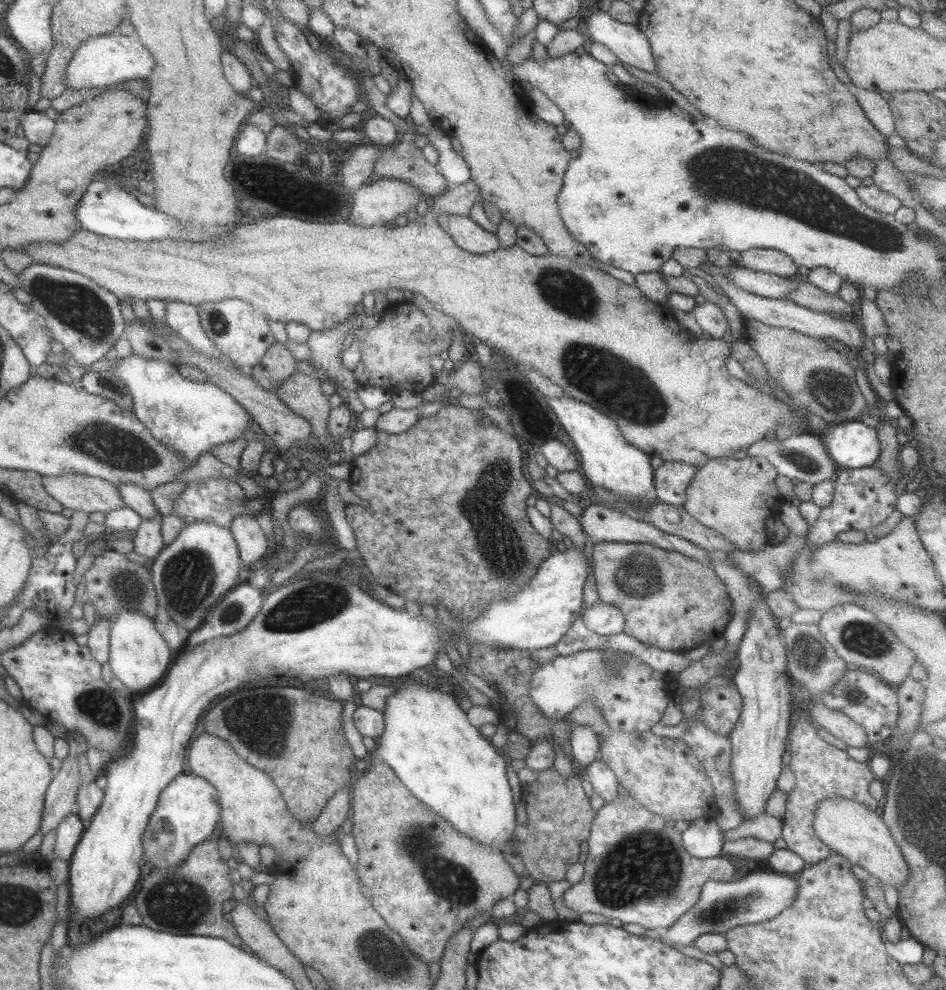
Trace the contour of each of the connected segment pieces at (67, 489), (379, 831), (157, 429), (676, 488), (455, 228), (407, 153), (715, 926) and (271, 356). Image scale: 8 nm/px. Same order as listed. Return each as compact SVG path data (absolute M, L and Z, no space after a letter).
M86 474L43 476L47 493L64 508L106 514L125 505L115 484Z
M386 763L370 765L359 778L354 792L350 819L353 824L351 834L359 854L358 876L372 892L374 910L394 932L398 932L408 950L428 965L441 960L447 940L471 916L490 911L498 900L513 897L520 889L520 876L516 875L502 852L457 831L450 821L426 808Z
M134 352L124 358L112 353L112 358L116 361L115 369L112 372L123 379L128 392L132 395L133 414L137 416L139 422L142 422L142 425L146 426L156 440L176 450L183 458L183 466L186 465L187 468L196 464L196 460L202 452L210 452L214 446L238 440L243 434L249 434L250 428L254 426L253 418L246 412L247 410L230 393L208 380L195 382L184 374L181 375L177 370L178 367L168 361L144 358Z
M665 459L655 472L655 498L669 505L683 505L686 502L688 487L694 480L697 469L694 465L685 462Z
M444 214L437 216L439 226L455 240L455 243L472 254L486 254L502 246L495 233L484 230L467 216Z
M404 134L402 142L376 157L374 174L378 178L402 180L416 186L428 200L444 195L450 184L436 165L426 160L423 149L415 145L414 134Z
M754 872L736 881L709 880L702 888L698 902L687 910L670 928L663 930L661 940L673 947L674 943L688 946L701 934L722 933L740 925L761 923L787 909L798 894L794 875L774 872Z
M274 341L258 364L252 367L252 376L277 396L279 384L297 371L297 361L285 344Z

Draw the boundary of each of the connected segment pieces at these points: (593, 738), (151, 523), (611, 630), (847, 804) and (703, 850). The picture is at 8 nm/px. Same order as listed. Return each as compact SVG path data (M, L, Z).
M573 725L571 729L571 748L575 767L582 774L590 764L600 758L602 738L592 727Z
M159 512L156 518L143 520L136 530L136 537L133 539L133 551L140 556L145 556L148 565L165 549L161 533L161 518L162 514Z
M599 601L592 607L585 607L582 614L583 622L588 630L601 637L622 633L625 617L618 608Z
M844 797L820 801L814 809L813 827L818 838L834 853L842 855L850 864L862 866L878 883L901 887L912 870L892 838L888 825L875 810Z
M714 816L702 817L681 832L681 841L688 854L694 857L718 857L723 854L724 834Z

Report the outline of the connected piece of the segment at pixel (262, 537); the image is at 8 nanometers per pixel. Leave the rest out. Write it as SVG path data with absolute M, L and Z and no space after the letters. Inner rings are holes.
M257 513L237 514L229 528L238 543L244 569L250 569L264 557L268 548L268 537L260 526Z

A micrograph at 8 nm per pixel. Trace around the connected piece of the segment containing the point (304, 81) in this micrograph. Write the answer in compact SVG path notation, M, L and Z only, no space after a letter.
M279 11L277 17L278 27L274 27L275 39L288 56L291 63L290 68L295 72L294 88L308 95L322 110L322 117L317 121L320 125L330 122L333 118L342 118L344 114L349 113L348 107L359 101L360 89L356 77L347 69L336 65L336 61L333 61L332 57L325 53L322 48L320 53L312 48L306 35L302 33L302 26L290 22Z

